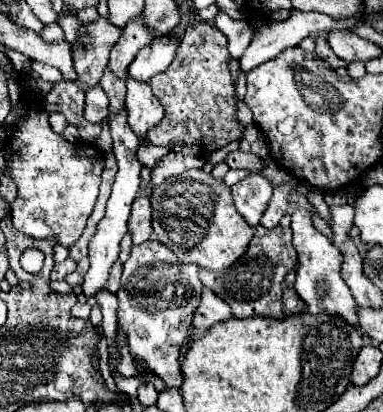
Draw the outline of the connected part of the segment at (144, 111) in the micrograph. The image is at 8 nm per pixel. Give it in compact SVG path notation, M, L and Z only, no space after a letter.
M131 77L127 79L125 107L129 115L129 125L139 137L143 137L145 131L159 123L165 115L159 99L155 99L151 91L151 85L147 81L137 81Z

